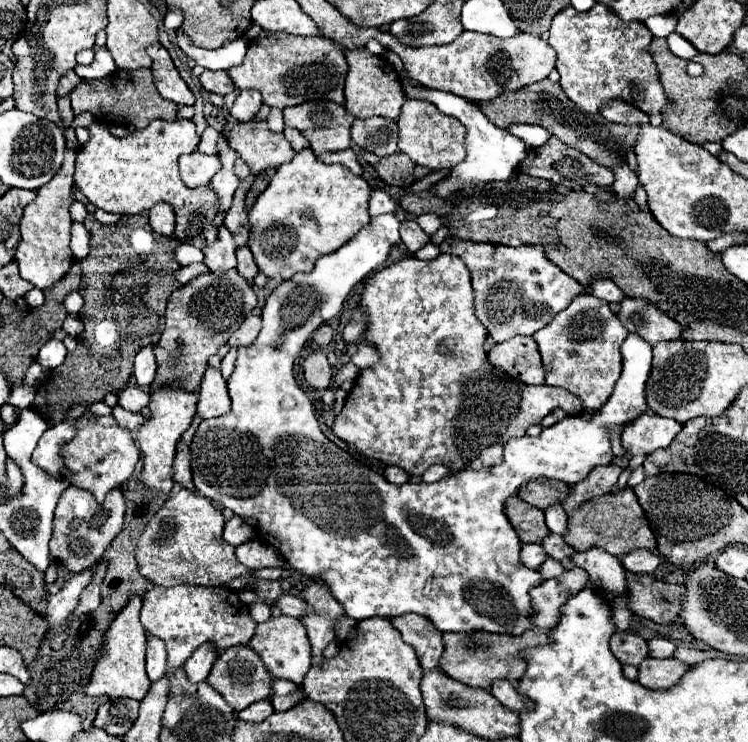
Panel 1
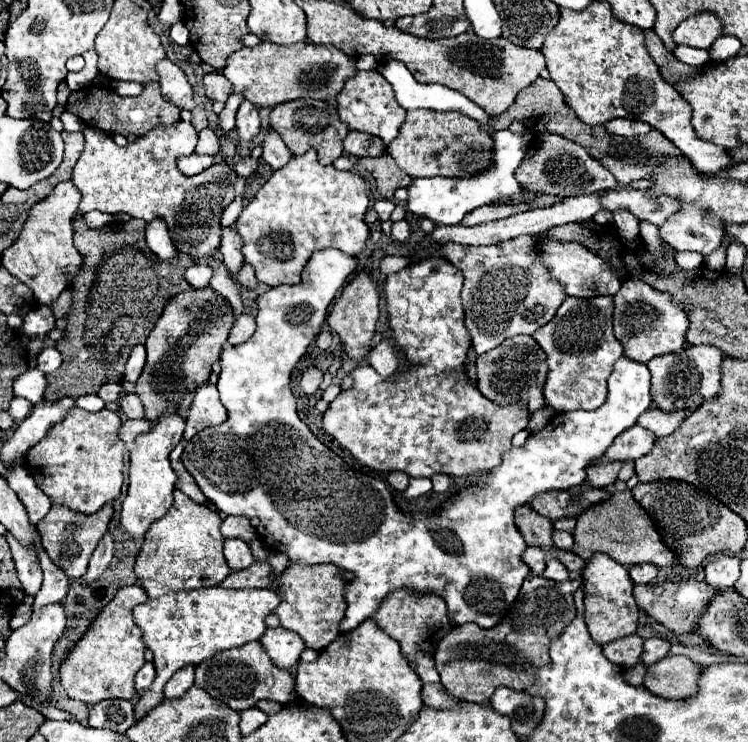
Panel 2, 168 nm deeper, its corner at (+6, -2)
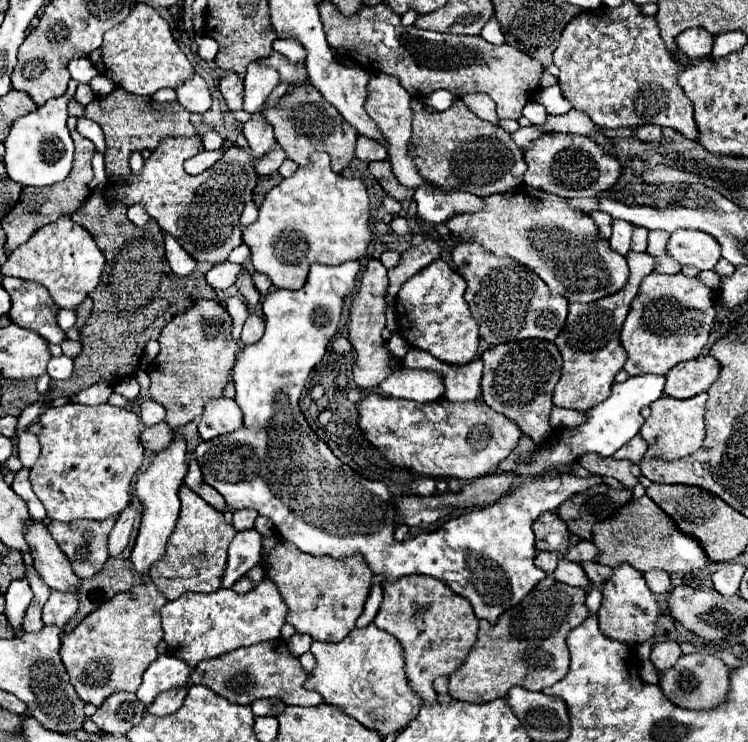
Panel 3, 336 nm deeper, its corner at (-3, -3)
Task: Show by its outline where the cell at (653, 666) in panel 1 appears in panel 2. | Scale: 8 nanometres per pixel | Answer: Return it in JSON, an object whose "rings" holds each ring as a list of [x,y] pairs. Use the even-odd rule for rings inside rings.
{"rings":[[[665,657],[647,667],[643,685],[657,697],[685,699],[695,695],[701,667],[689,657]]]}

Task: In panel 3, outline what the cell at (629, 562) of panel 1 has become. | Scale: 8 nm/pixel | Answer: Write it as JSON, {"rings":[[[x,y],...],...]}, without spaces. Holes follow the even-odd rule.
{"rings":[[[650,570],[644,574],[644,580],[648,584],[648,588],[654,592],[654,594],[664,594],[670,590],[670,576],[662,570]]]}

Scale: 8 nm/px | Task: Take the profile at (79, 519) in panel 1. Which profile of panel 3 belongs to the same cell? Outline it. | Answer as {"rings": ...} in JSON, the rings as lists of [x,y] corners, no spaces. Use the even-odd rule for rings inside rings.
{"rings":[[[114,518],[102,520],[102,522],[96,522],[96,520],[74,520],[74,522],[52,520],[48,524],[48,532],[54,536],[54,540],[62,548],[62,552],[72,562],[74,572],[80,578],[92,578],[96,572],[102,570],[104,562],[108,560],[108,534],[110,534],[114,522],[116,522]]]}

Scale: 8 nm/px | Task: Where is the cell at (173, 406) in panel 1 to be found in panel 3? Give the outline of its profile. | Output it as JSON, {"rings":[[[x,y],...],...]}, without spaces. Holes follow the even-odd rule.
{"rings":[[[174,438],[170,448],[158,452],[146,472],[138,476],[136,482],[136,496],[144,506],[142,512],[142,524],[138,530],[138,538],[132,550],[132,568],[138,574],[148,574],[148,570],[164,556],[166,542],[174,532],[174,524],[178,520],[180,512],[180,498],[178,498],[178,488],[188,472],[188,462],[186,462],[186,442],[184,438]]]}

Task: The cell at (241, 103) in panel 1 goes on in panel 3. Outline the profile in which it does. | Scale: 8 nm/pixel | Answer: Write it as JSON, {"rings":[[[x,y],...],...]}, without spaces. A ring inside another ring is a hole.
{"rings":[[[260,112],[252,114],[252,120],[244,124],[244,136],[256,160],[262,158],[266,152],[270,152],[276,144],[272,126],[266,122],[266,118]]]}

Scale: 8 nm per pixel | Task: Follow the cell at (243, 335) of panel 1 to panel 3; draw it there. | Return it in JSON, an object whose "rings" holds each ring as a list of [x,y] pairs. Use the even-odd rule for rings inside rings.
{"rings":[[[256,314],[248,316],[248,320],[244,322],[244,328],[242,328],[242,342],[254,344],[262,338],[262,334],[264,334],[264,320]]]}

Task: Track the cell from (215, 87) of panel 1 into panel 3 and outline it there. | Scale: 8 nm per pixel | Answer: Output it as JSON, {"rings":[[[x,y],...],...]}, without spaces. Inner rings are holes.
{"rings":[[[226,74],[222,80],[220,80],[220,92],[228,104],[228,108],[234,112],[234,110],[242,110],[242,104],[244,104],[244,80],[240,74]]]}

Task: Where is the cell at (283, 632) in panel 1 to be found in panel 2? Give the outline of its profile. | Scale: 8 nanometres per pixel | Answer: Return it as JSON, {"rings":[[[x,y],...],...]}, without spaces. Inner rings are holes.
{"rings":[[[283,627],[267,629],[261,635],[259,643],[271,657],[273,665],[277,665],[279,669],[285,669],[285,671],[293,671],[299,665],[299,657],[305,649],[305,643],[301,641],[301,637]]]}

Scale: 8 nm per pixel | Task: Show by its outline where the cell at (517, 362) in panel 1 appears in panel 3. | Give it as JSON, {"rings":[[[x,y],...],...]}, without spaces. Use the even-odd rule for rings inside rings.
{"rings":[[[548,340],[506,342],[482,352],[482,400],[494,410],[518,424],[524,436],[536,444],[546,442],[552,428],[548,424],[552,410],[552,392],[560,378],[562,356]]]}

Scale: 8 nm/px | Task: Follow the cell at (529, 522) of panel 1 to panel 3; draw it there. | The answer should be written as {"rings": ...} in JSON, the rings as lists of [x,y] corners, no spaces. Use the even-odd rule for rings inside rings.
{"rings":[[[546,512],[542,514],[536,522],[534,522],[534,534],[536,534],[536,548],[538,550],[548,550],[548,552],[566,552],[568,550],[568,538],[570,538],[570,530],[566,528],[566,524],[558,518],[558,514],[554,512]]]}

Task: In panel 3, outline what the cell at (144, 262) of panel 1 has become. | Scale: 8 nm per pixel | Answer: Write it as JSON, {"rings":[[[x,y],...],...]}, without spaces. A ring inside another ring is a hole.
{"rings":[[[94,192],[90,200],[78,210],[72,220],[86,228],[98,248],[106,256],[106,268],[102,274],[102,284],[90,294],[94,302],[92,316],[86,326],[80,330],[82,338],[82,354],[74,358],[74,376],[70,380],[52,380],[48,396],[62,398],[74,396],[80,390],[106,380],[108,384],[116,384],[126,376],[136,374],[136,366],[142,360],[144,346],[148,340],[156,340],[162,328],[180,312],[186,312],[194,302],[202,298],[216,300],[216,292],[206,284],[206,272],[212,268],[208,264],[198,264],[194,274],[186,278],[178,278],[172,274],[166,256],[164,256],[164,234],[150,218],[142,228],[134,226],[126,216],[126,204],[108,202],[104,192]]]}

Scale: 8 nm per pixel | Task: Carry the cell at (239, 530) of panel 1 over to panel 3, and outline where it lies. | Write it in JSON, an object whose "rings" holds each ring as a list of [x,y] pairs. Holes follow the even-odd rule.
{"rings":[[[236,510],[236,512],[234,512],[234,522],[232,522],[232,526],[234,526],[236,530],[254,528],[256,516],[258,516],[256,510]]]}

